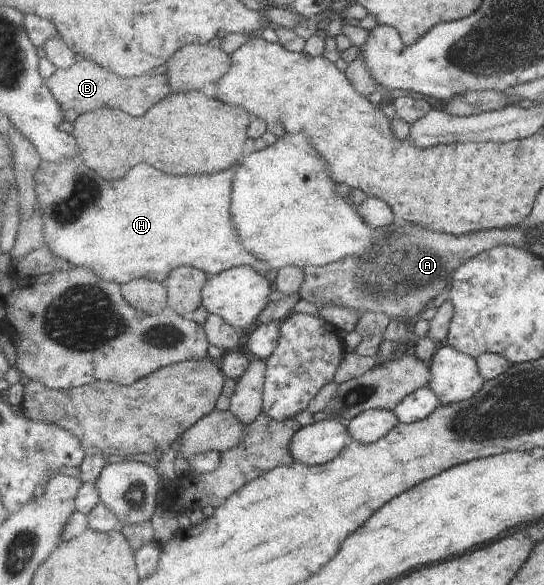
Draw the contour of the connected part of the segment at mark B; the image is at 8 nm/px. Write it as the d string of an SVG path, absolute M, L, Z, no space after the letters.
M86 59L76 62L69 68L56 69L49 78L45 79L45 83L49 86L50 91L54 93L54 97L57 97L63 111L72 109L78 116L86 113L86 111L96 111L96 109L108 107L108 109L121 109L126 113L130 113L130 115L140 115L142 117L160 99L164 99L166 95L172 93L165 73L156 77L146 75L146 77L125 78L100 67L94 61Z

